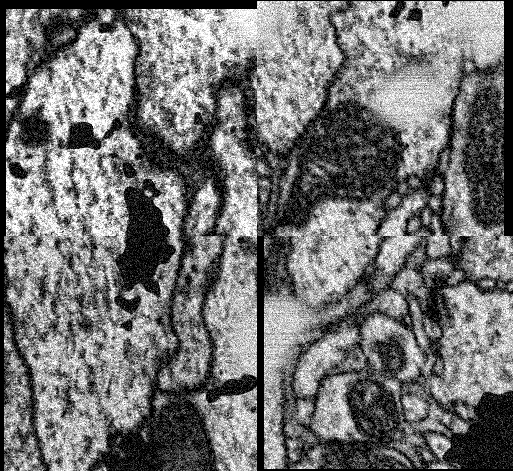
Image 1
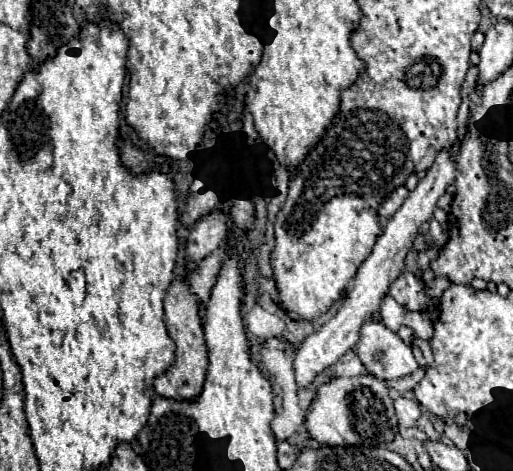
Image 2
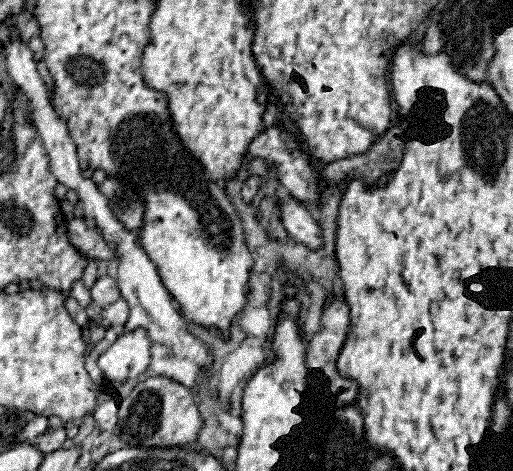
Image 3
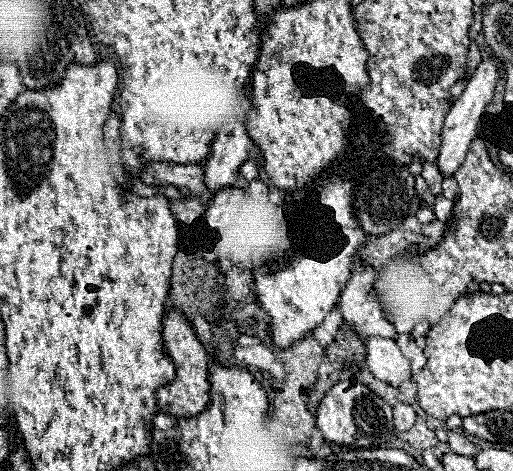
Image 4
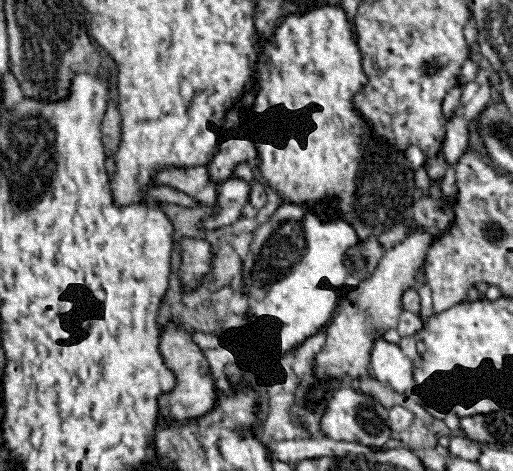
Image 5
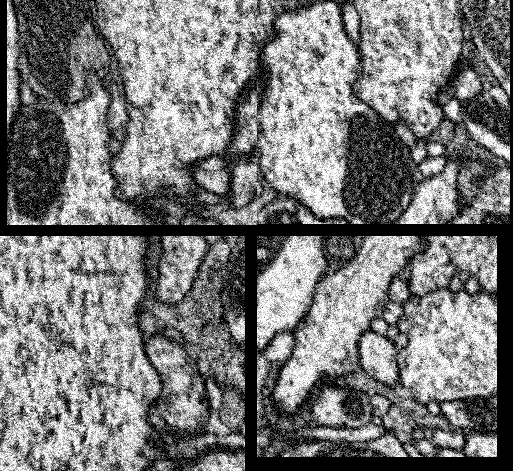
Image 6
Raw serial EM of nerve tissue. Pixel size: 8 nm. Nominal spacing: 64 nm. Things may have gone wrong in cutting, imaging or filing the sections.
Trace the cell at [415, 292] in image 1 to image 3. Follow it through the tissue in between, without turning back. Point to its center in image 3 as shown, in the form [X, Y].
[104, 292]

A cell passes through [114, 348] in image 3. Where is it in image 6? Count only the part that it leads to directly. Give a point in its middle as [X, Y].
[378, 357]

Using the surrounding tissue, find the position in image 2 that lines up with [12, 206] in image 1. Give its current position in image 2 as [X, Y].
[6, 197]

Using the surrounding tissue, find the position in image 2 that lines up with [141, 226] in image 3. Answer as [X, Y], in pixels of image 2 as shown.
[371, 226]

